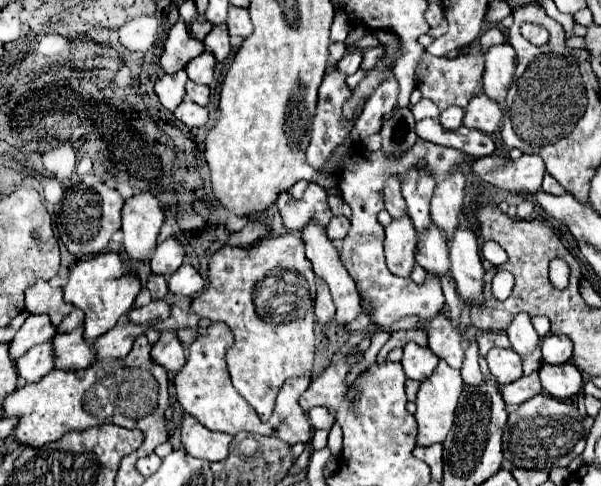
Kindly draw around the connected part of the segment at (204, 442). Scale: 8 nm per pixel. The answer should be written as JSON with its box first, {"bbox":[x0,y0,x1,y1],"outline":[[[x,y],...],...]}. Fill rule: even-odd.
{"bbox":[180,415,232,461],"outline":[[[190,415],[182,417],[180,431],[182,431],[182,445],[186,453],[208,461],[222,461],[232,441],[232,437],[226,433],[208,431],[196,417],[190,417]]]}

